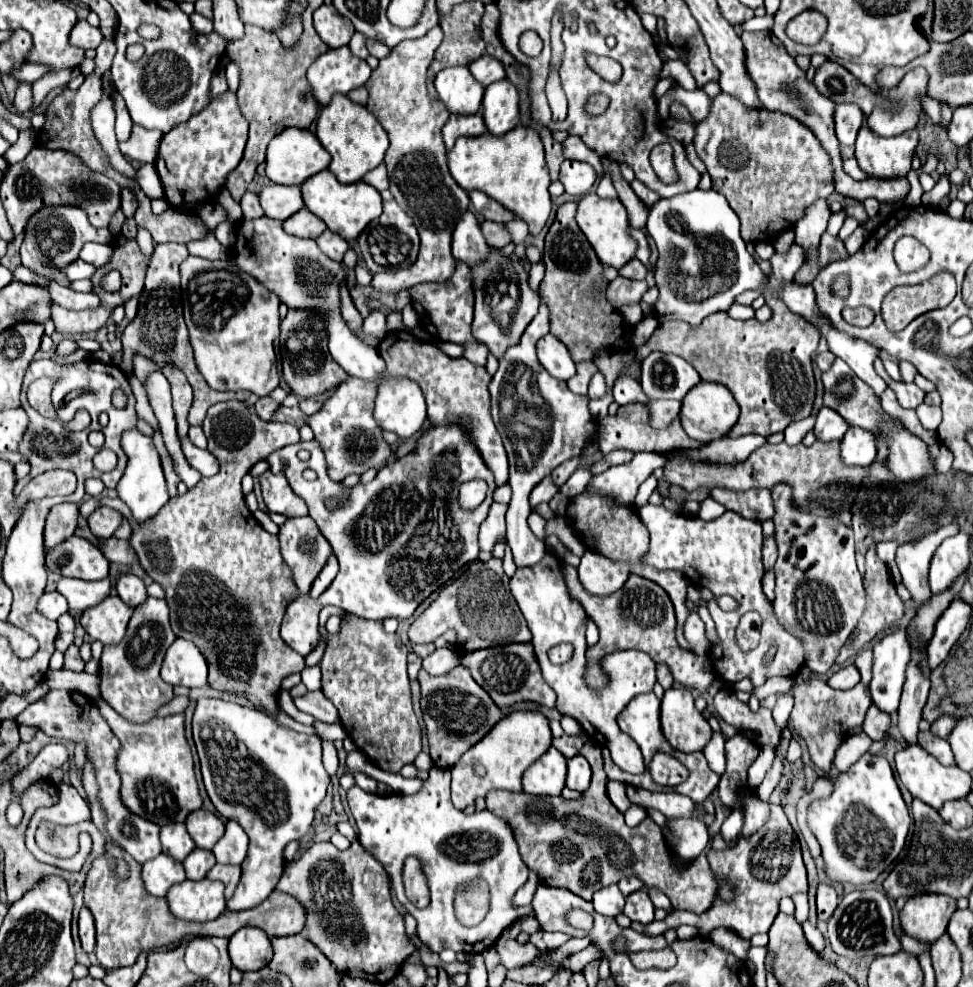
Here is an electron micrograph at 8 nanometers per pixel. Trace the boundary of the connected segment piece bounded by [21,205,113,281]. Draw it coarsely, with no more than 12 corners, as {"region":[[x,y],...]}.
{"region":[[51,205],[27,221],[25,267],[51,281],[87,241],[111,243],[79,205]]}

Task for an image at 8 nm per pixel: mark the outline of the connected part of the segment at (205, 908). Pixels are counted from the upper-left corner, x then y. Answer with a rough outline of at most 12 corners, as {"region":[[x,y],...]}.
{"region":[[185,879],[167,893],[183,921],[217,919],[223,883]]}

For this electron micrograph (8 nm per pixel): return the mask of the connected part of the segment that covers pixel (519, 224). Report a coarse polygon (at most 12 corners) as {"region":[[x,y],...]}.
{"region":[[525,221],[507,223],[513,243],[519,245],[527,239],[529,229]]}

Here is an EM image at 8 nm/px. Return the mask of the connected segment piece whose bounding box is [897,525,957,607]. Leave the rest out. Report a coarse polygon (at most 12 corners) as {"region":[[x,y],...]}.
{"region":[[941,527],[897,549],[903,583],[917,607],[931,597],[929,561],[945,537],[957,533]]}

